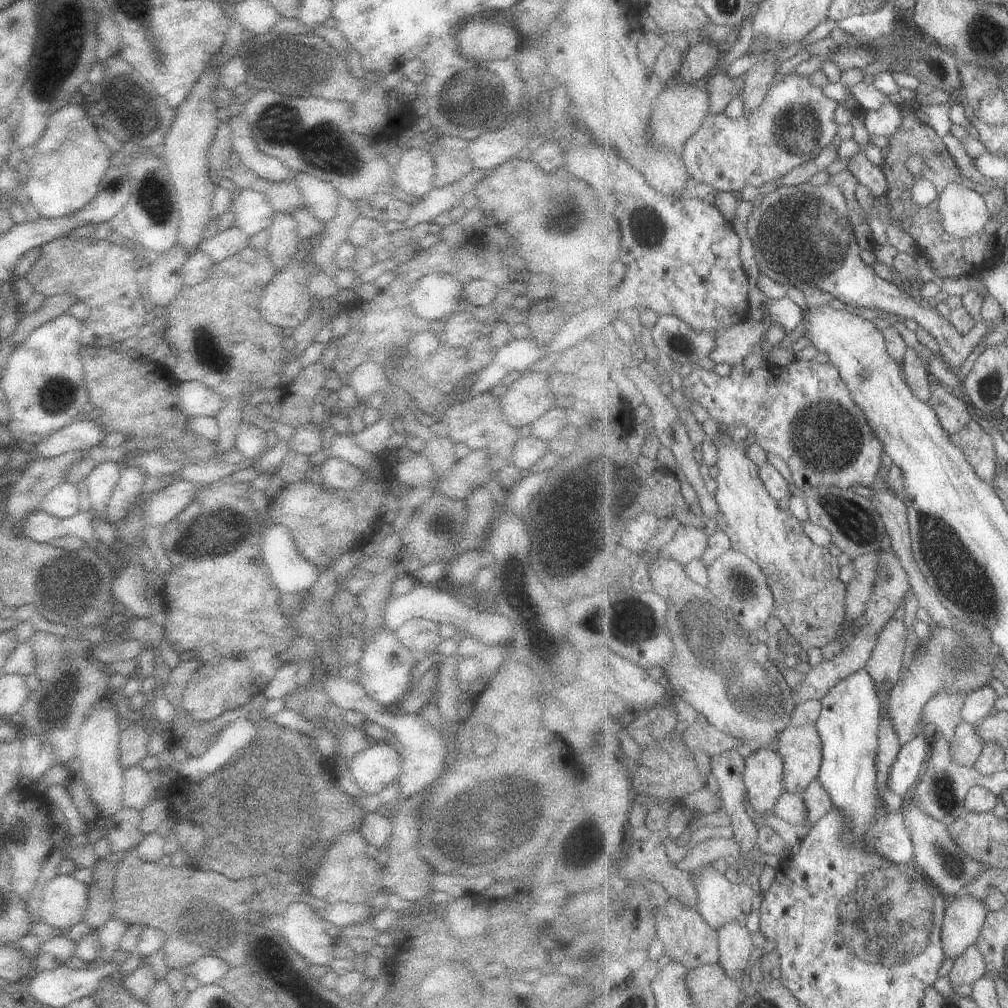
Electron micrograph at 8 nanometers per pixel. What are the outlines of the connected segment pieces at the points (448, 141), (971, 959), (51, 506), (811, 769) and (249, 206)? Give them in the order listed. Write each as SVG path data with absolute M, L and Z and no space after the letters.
M446 135L431 140L429 151L436 165L433 188L448 186L473 169L467 153L470 143L458 136Z
M978 945L972 946L960 959L956 960L949 974L953 986L973 986L985 977L989 972L986 958Z
M63 482L54 486L42 500L41 508L61 519L74 516L85 506L83 491L74 484Z
M817 724L790 725L780 735L777 750L785 760L784 788L803 795L823 768L824 745Z
M254 189L232 194L228 211L234 213L234 226L244 231L249 239L261 231L268 232L275 214L268 197Z

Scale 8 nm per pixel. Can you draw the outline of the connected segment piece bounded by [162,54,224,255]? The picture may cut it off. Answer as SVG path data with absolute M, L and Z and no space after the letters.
M216 54L208 68L200 74L198 82L192 88L192 92L186 98L186 102L178 108L176 118L171 124L168 136L163 144L163 158L168 168L170 180L174 185L179 205L180 224L177 240L184 244L184 248L192 255L197 252L204 240L204 230L213 215L212 198L214 198L214 184L210 178L210 146L214 142L215 134L219 125L217 111L219 106L214 98L214 90L222 86L220 74L222 66L214 66L213 61L218 61Z

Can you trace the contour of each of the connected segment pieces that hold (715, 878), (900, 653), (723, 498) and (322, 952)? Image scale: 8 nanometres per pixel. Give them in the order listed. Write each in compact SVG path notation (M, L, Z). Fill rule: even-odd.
M712 865L695 872L698 878L699 911L708 924L720 930L728 922L746 926L752 914L750 884L735 883ZM704 870L704 871L703 871Z
M894 618L879 637L878 645L865 668L875 679L880 691L891 692L901 680L910 634L908 624L900 618Z
M732 431L718 433L715 437L720 446L720 458L717 468L719 475L716 478L718 488L714 492L722 508L723 529L730 535L733 547L745 552L755 559L767 571L772 590L775 591L775 616L782 620L785 628L798 640L803 652L812 648L823 649L838 638L840 627L846 625L847 595L849 586L840 580L840 562L828 549L828 546L816 544L810 537L808 530L791 509L780 508L778 500L764 484L761 477L760 465L752 458L748 458L744 444L732 439Z
M294 902L280 909L283 916L280 932L290 946L310 965L330 965L335 957L337 940L326 933L327 924L318 912L304 902Z

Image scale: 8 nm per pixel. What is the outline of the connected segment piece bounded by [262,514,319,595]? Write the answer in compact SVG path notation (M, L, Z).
M263 514L264 532L262 532L262 556L264 564L268 567L274 584L280 590L280 594L310 593L319 578L318 569L313 562L304 558L296 548L290 530L282 524L273 523L270 518Z

